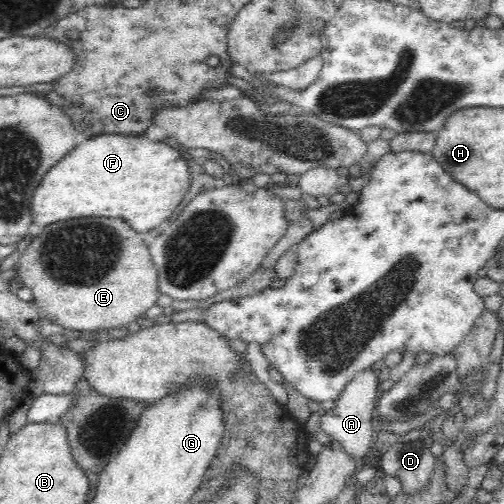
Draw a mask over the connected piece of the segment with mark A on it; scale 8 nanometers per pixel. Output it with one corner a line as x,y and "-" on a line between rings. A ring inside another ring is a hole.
367,369
354,376
344,387
340,396
336,399
337,403
331,410
329,409
324,415
315,416
316,425
330,435
333,440
340,443
340,447
352,457
360,467
362,458
368,454
373,447
372,440
374,436
374,406
381,392
378,382
376,381
377,372

